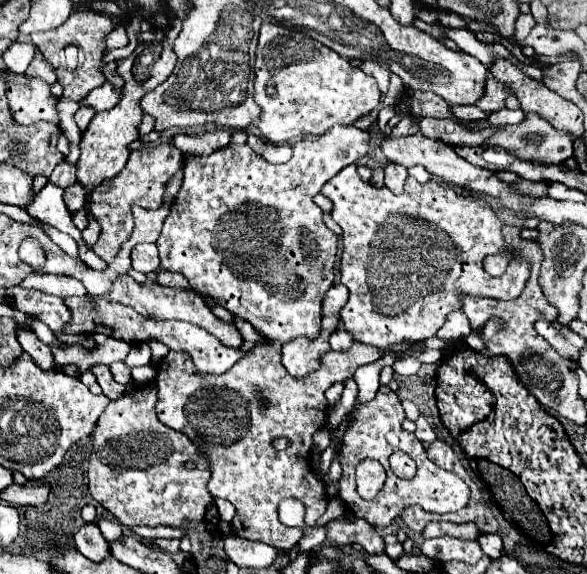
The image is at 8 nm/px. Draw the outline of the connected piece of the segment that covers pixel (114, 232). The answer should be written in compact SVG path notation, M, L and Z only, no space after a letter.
M161 142L159 146L145 146L141 150L133 150L129 156L127 166L111 180L103 180L95 192L91 194L91 214L101 224L101 233L97 244L93 246L93 252L103 258L105 262L111 262L113 256L117 256L119 248L131 238L134 228L134 218L131 214L131 206L139 204L147 210L157 210L163 206L163 194L165 186L171 180L171 176L183 166L181 152L169 144Z

